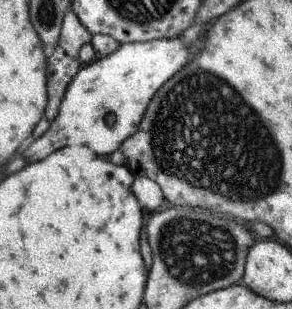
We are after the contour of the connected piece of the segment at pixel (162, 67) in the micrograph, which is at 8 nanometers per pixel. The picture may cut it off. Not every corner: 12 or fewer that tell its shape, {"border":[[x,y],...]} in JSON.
{"border":[[180,36],[82,65],[24,149],[107,157],[188,61]]}

